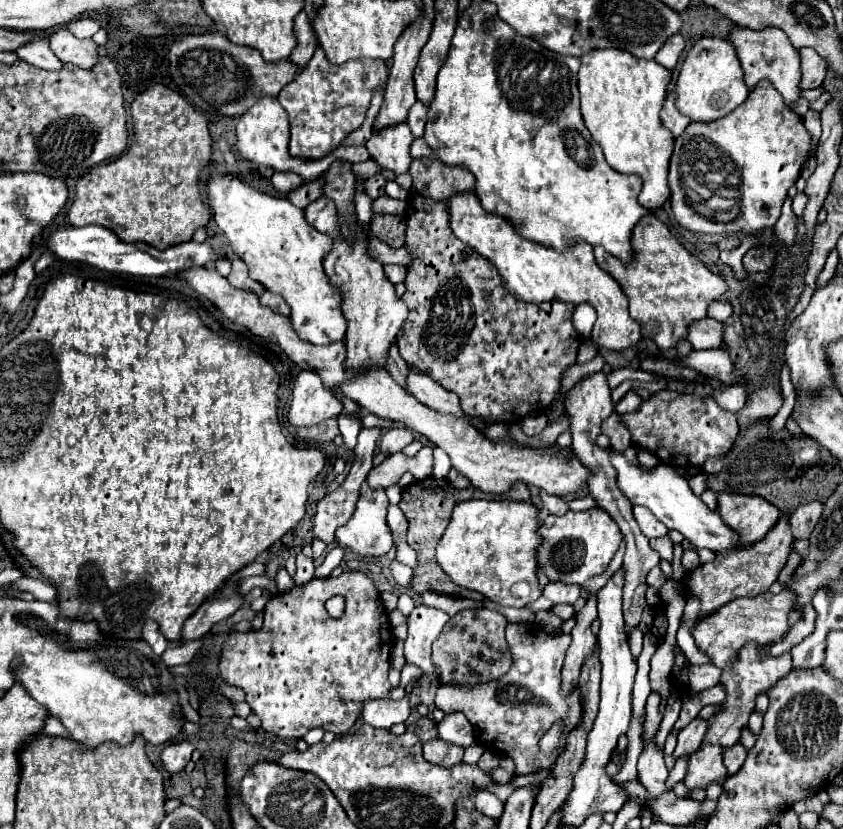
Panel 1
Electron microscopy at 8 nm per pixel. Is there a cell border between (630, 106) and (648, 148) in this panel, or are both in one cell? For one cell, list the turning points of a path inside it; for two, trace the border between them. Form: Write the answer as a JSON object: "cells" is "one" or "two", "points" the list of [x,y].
{"cells":"one","points":[[638,127]]}

